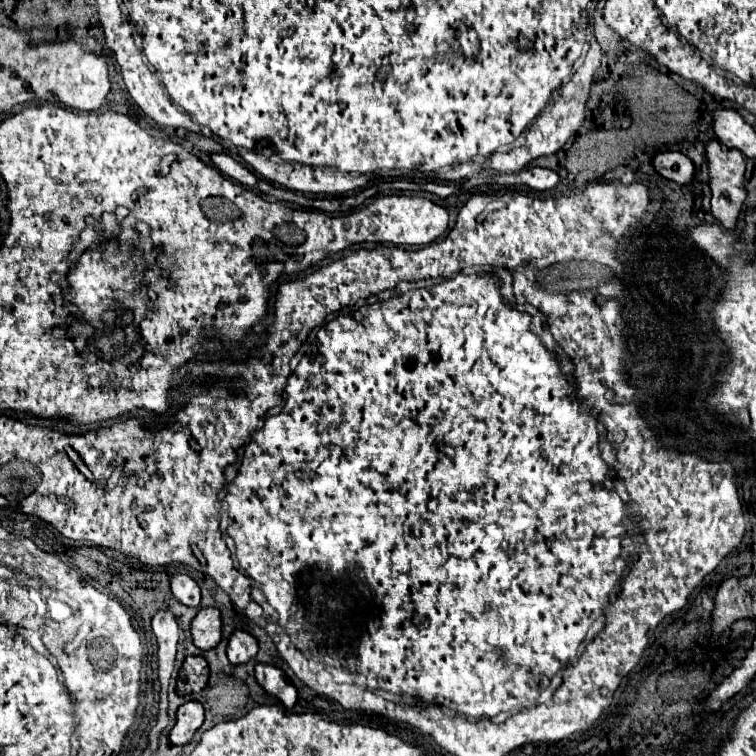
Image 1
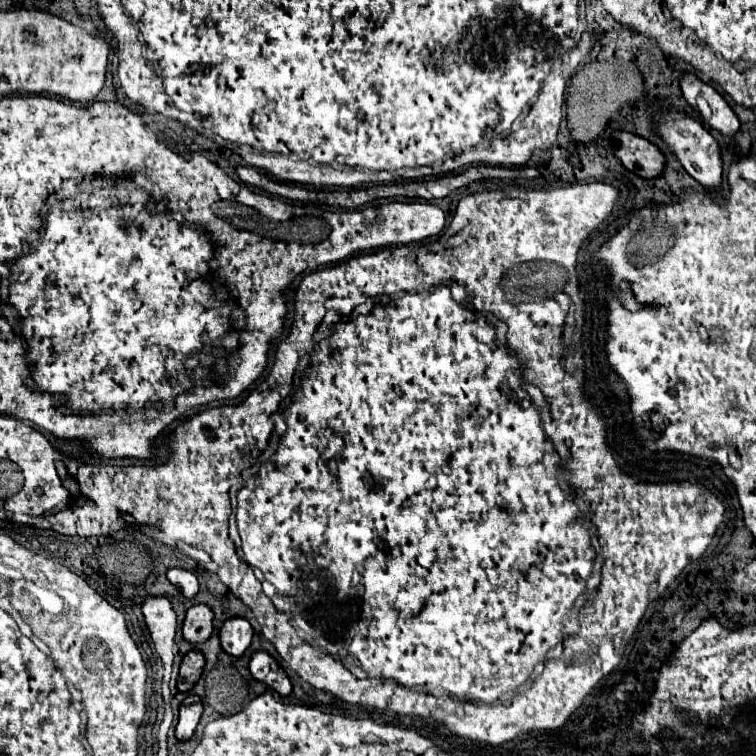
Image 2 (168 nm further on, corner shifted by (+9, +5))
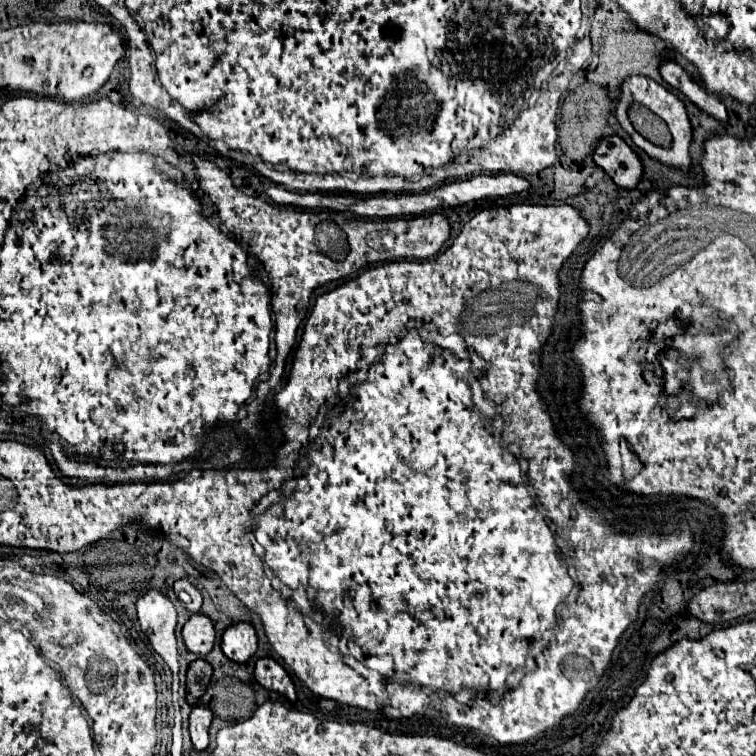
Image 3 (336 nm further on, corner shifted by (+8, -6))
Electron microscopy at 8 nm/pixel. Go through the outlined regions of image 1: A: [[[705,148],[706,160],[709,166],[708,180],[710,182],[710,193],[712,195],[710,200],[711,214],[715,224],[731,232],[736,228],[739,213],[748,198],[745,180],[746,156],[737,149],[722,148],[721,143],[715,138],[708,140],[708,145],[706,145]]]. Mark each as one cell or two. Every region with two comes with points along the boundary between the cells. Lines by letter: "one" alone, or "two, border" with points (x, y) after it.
A: one

